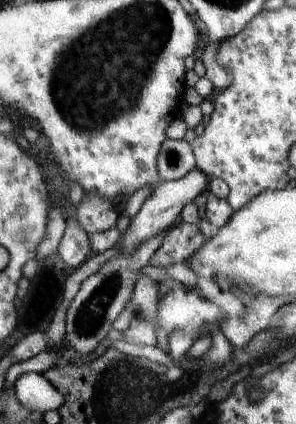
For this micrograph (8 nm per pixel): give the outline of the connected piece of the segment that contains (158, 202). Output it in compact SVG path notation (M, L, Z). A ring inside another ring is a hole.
M193 169L190 173L177 180L162 181L158 187L155 187L150 193L151 196L144 200L142 207L137 215L132 218L128 231L124 233L124 244L119 256L129 256L133 254L135 247L144 240L149 240L153 235L159 234L166 228L170 229L174 225L176 217L180 215L182 208L190 202L193 202L198 195L208 192L210 177L202 170Z

